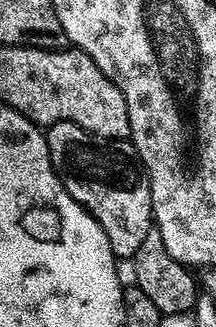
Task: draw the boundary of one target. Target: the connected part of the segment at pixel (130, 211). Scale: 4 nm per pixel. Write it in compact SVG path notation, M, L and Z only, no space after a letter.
M71 122L50 124L44 129L49 147L49 160L61 184L103 226L113 255L131 258L139 250L143 238L154 227L153 203L149 189L149 173L129 140L104 140Z

